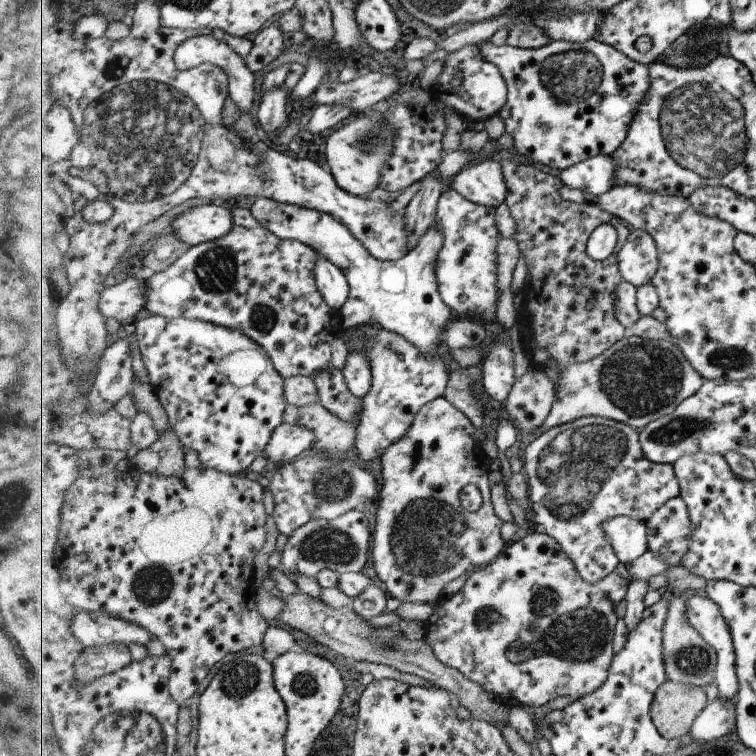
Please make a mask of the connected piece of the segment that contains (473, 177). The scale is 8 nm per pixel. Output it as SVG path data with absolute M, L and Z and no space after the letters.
M492 159L469 164L454 178L452 188L474 203L495 208L506 202L507 195L510 192L503 164Z

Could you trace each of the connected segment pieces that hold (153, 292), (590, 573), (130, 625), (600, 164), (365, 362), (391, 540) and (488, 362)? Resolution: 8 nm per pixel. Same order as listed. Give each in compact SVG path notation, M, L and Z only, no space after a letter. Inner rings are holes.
M232 207L231 212L234 228L225 237L190 247L163 272L145 273L147 313L237 328L269 352L284 379L299 375L314 378L323 367L331 365L333 342L343 334L342 314L327 304L316 282L316 261L320 259L320 253L297 239L279 238L255 218L251 208Z
M583 417L549 429L523 450L522 461L523 470L529 477L528 496L534 512L532 529L555 538L578 567L579 574L590 583L609 576L620 563L604 529L607 521L627 515L649 522L659 509L682 493L673 464L648 459L643 452L640 432L607 417Z
M77 611L71 630L84 648L101 645L143 643L153 638L152 634L137 623L105 613Z
M597 155L585 162L560 171L564 186L582 190L596 197L608 193L618 181L616 159L613 155Z
M351 351L342 371L351 392L363 399L371 390L374 377L369 357L363 351Z
M445 396L436 398L434 401L428 402L415 417L414 424L411 425L409 432L405 438L398 440L394 445L391 445L381 456L382 467L382 485L381 499L379 507L376 510L376 523L374 525L373 545L372 545L372 560L375 566L378 578L386 584L392 598L396 598L401 603L439 603L443 601L441 592L443 588L451 582L451 579L461 576L464 572L470 572L477 568L482 568L493 562L505 549L505 545L509 542L503 540L501 536L501 528L503 528L504 520L495 512L494 502L492 501L492 488L490 485L491 458L484 450L481 442L475 440L478 428L471 422L471 419L454 403L449 402ZM469 484L477 486L483 496L483 504L479 510L469 512L461 506L461 490Z
M491 344L483 364L482 386L491 399L501 403L507 401L517 378L515 378L515 354L511 347L503 344Z

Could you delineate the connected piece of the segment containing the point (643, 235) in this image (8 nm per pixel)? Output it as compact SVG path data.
M634 229L619 251L618 261L625 281L637 288L651 283L660 267L658 243L647 231Z

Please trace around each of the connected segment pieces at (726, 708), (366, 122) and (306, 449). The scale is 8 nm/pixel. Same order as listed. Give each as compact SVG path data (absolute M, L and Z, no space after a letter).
M723 697L710 702L703 710L689 732L693 741L711 742L723 737L734 735L738 712L736 699Z
M381 111L355 113L344 123L343 128L337 129L327 138L324 150L326 164L343 190L356 197L367 196L381 186L382 170L394 152L394 140L395 131L381 116Z
M283 422L274 430L264 454L275 464L289 462L303 454L311 453L313 441L312 430Z

